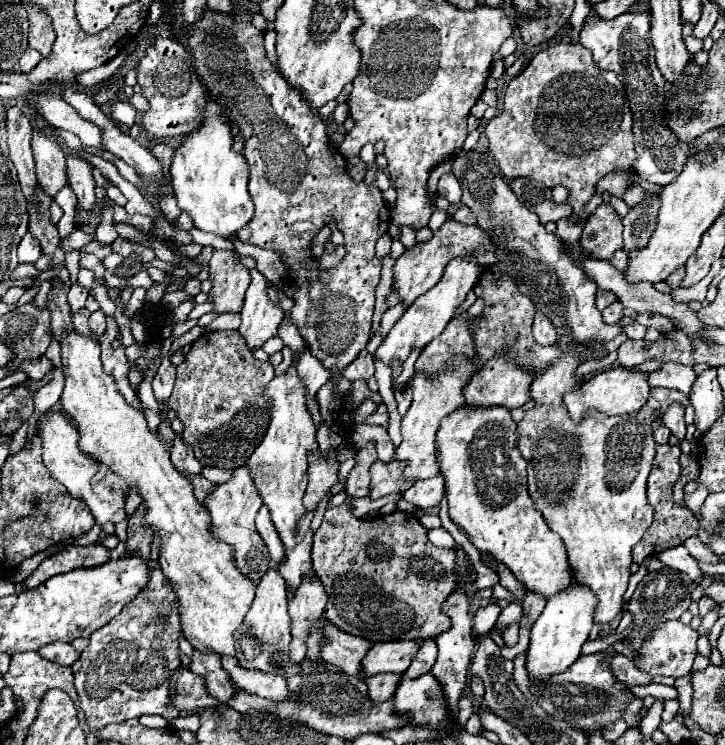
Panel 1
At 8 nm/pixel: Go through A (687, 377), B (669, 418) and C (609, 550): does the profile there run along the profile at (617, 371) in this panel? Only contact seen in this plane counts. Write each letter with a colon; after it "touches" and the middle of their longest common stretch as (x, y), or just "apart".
A: touches (647, 380)
B: apart
C: touches (596, 409)

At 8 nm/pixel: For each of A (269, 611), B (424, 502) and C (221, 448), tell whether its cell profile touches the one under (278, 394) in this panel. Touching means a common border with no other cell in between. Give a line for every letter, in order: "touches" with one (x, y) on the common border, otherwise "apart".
A: touches (281, 575)
B: apart
C: touches (269, 419)

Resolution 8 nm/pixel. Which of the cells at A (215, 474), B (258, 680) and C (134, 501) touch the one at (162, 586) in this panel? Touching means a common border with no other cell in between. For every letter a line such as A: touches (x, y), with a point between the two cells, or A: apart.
A: apart
B: apart
C: apart

